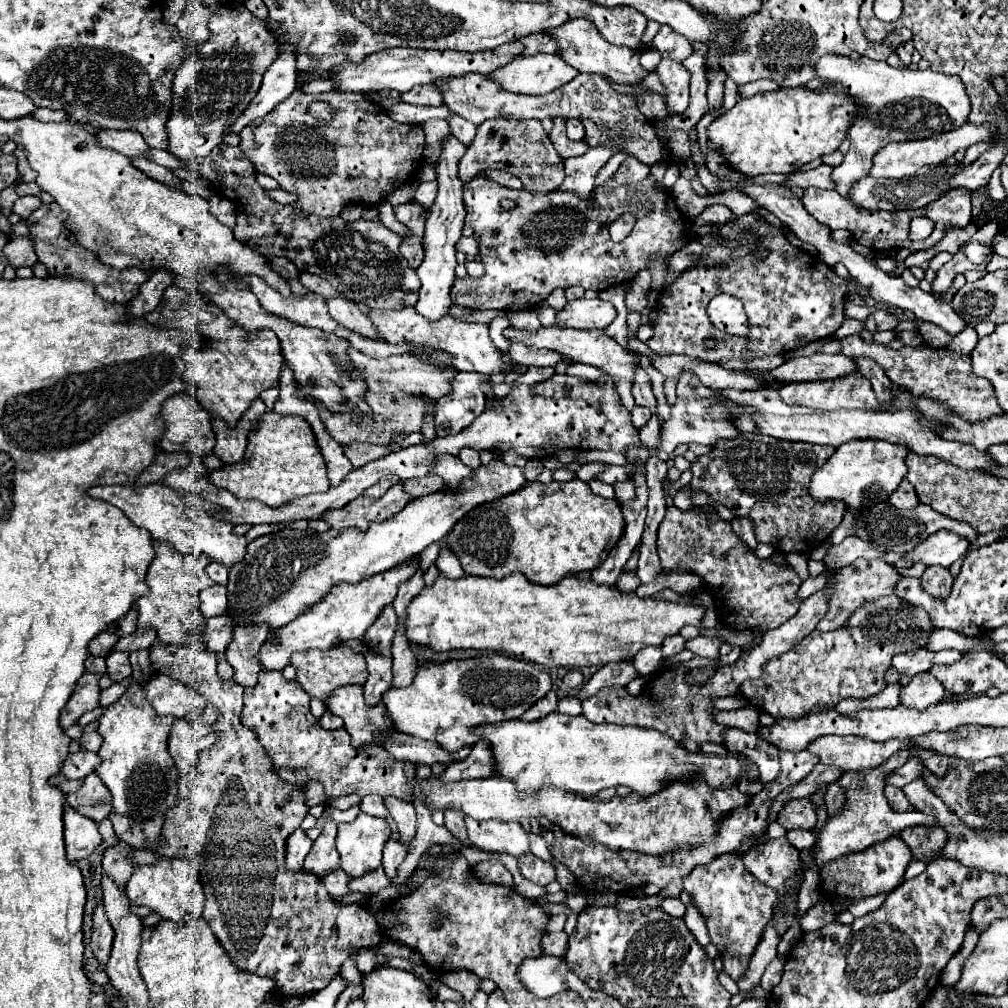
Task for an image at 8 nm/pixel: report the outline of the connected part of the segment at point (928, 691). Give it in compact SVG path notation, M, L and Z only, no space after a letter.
M929 672L917 674L911 678L911 682L903 688L901 692L901 704L923 710L927 706L933 706L937 702L941 702L945 694L943 684Z

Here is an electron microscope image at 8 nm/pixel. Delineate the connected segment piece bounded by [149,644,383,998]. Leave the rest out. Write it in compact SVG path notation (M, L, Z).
M153 644L149 648L149 658L153 662L153 668L157 674L165 674L173 680L179 680L179 682L187 682L197 694L205 696L217 710L217 720L213 724L213 730L215 734L219 736L219 740L207 748L207 750L201 750L195 758L195 766L189 774L185 776L179 776L177 784L179 784L179 796L177 796L177 804L173 808L169 808L165 812L165 824L163 824L163 830L161 830L161 836L159 840L155 842L155 846L151 846L149 850L155 852L157 856L169 856L169 858L187 858L191 862L195 862L195 868L199 870L199 878L201 878L201 884L203 884L203 892L207 896L207 902L205 902L205 912L203 912L203 918L209 922L213 934L217 936L217 940L221 942L221 946L225 948L225 952L231 956L231 962L235 964L235 968L239 970L245 970L245 972L251 972L251 974L257 974L257 976L267 976L271 980L275 980L275 992L271 992L273 996L281 998L281 996L309 996L313 992L319 992L321 988L325 988L337 974L339 974L339 968L341 964L349 958L351 950L359 950L359 948L371 948L371 946L379 946L383 934L377 926L377 920L375 916L363 908L361 904L349 904L349 906L337 906L331 898L329 898L329 892L325 890L321 878L317 878L315 874L311 874L305 870L293 871L287 870L285 866L285 840L287 836L297 830L303 822L303 818L307 816L309 812L309 806L307 806L307 798L305 798L305 792L299 790L299 788L293 788L291 784L283 782L277 774L275 774L275 768L273 768L273 760L267 756L265 748L259 744L257 740L257 734L251 732L247 726L241 724L239 716L241 716L241 710L243 710L243 688L239 684L235 684L233 680L221 680L217 676L217 658L215 654L207 654L207 652L199 652L197 654L197 670L191 668L189 664L189 658L187 658L187 648L175 648L175 646L165 646L165 644Z

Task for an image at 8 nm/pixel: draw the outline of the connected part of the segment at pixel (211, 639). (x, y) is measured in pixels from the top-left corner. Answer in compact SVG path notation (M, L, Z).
M217 616L207 620L207 628L203 632L203 642L215 654L223 654L225 646L233 638L233 618L231 616Z

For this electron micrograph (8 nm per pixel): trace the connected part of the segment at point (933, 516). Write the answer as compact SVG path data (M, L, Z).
M881 504L873 510L863 510L863 514L851 514L847 510L841 526L835 528L835 532L831 534L831 544L841 544L847 536L855 534L855 536L863 538L865 542L869 542L871 546L879 546L879 550L883 550L883 552L911 552L913 548L917 548L921 542L925 542L931 534L935 534L941 528L957 532L957 534L969 538L971 542L977 540L977 532L967 522L951 520L949 516L935 512L927 504L919 504L911 510L899 510L899 508L893 508L891 504Z

